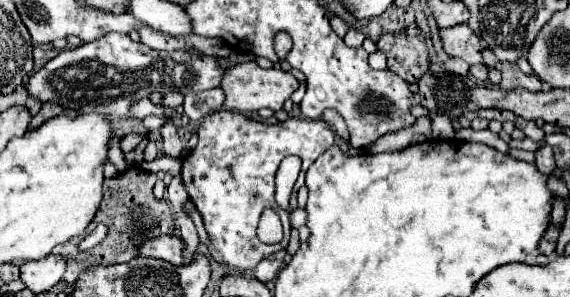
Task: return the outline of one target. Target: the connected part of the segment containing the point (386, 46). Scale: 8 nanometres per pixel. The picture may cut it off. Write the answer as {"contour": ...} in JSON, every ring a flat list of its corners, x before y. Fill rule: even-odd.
{"contour":[[404,30,402,34,386,34,376,42,378,50,388,58,388,70,404,78,408,84,420,80,428,72,428,50,416,30]]}

